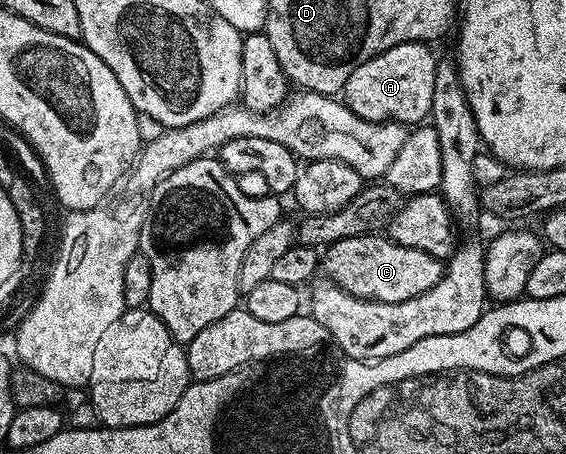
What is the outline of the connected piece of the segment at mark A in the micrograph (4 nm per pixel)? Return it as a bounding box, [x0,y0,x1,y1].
[341,43,437,125]

